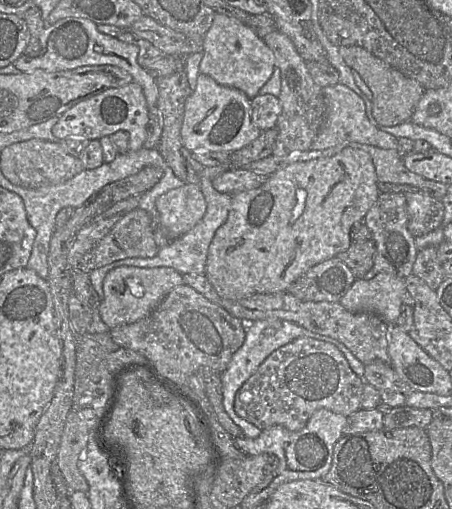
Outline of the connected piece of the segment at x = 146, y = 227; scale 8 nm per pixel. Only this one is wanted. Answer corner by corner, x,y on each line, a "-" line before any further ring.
137,208
118,221
112,230
85,254
79,268
90,273
95,269
127,258
153,258
159,249
154,239
151,216
147,211

